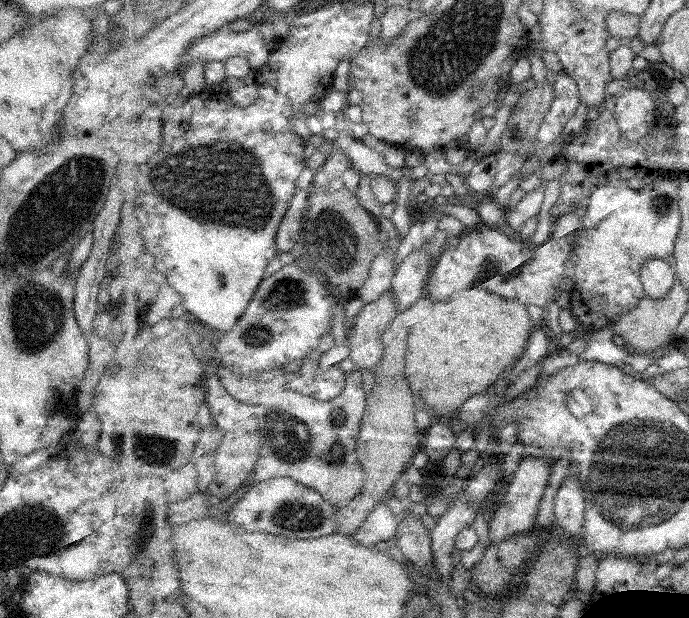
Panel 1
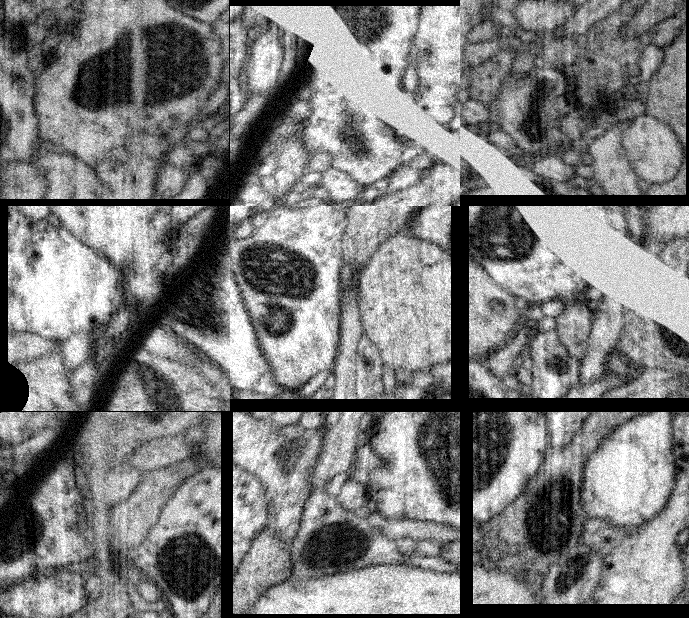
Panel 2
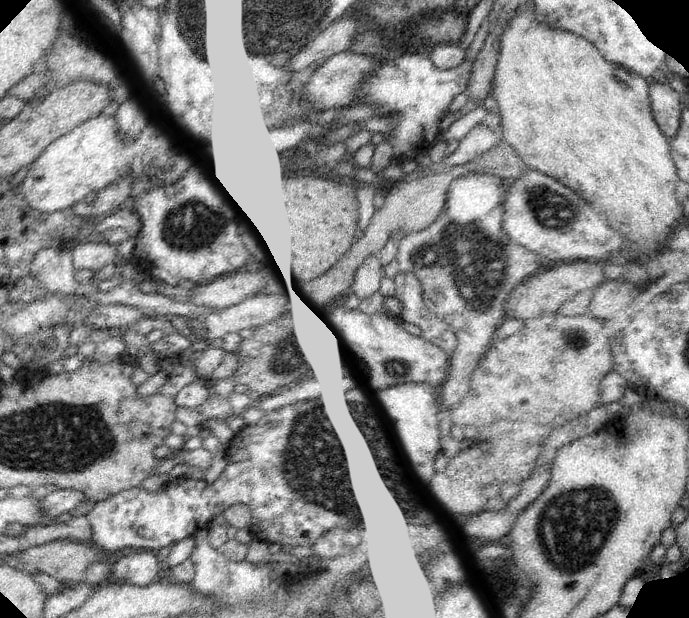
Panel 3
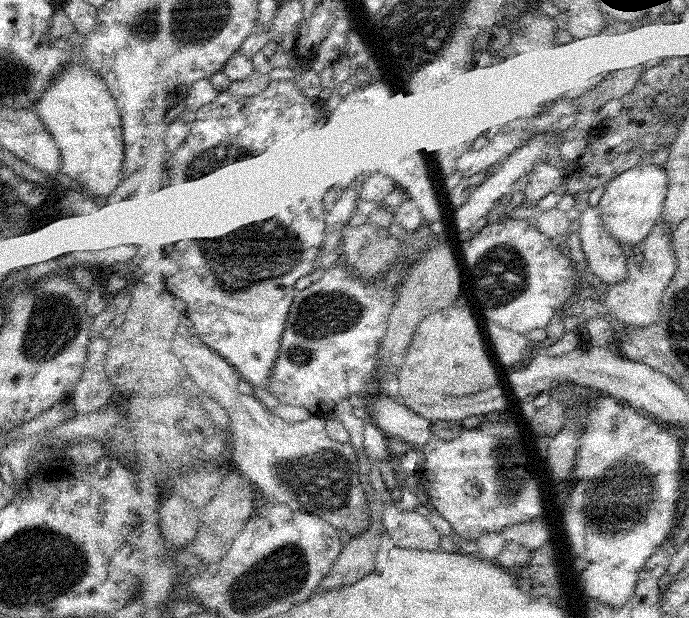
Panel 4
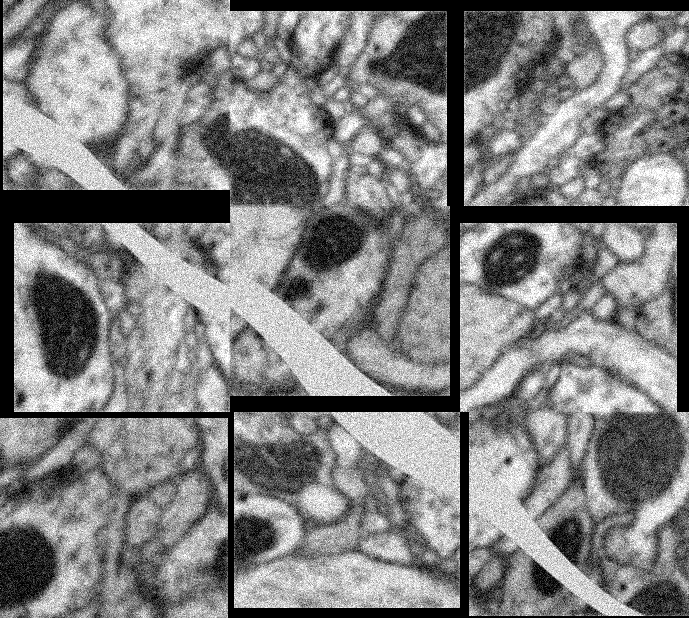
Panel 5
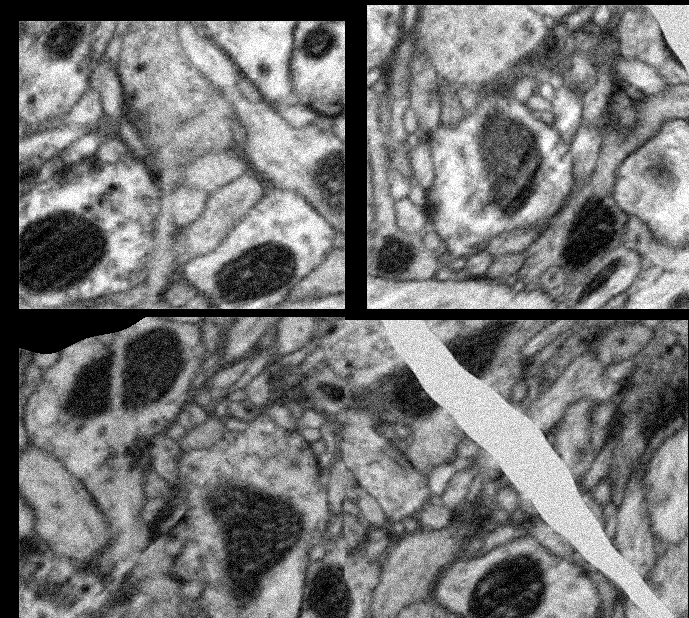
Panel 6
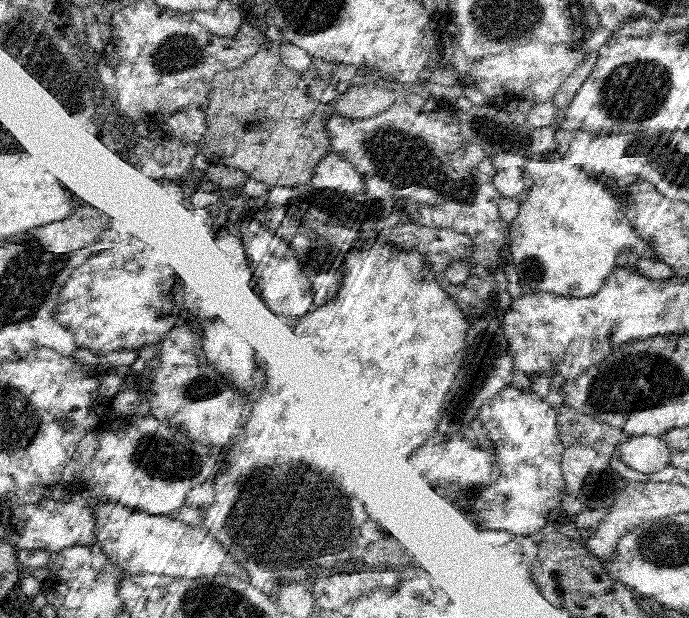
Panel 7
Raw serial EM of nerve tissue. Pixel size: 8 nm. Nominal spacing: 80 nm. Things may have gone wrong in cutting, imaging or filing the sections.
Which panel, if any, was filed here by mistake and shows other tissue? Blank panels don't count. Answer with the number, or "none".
7

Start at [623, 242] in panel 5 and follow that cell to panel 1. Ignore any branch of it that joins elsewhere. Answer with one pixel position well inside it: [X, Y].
[660, 278]

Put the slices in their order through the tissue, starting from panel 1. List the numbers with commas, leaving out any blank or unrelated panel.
1, 3, 5, 4, 6, 2

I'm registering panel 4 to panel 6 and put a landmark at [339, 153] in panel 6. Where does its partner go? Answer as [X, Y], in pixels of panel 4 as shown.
[328, 452]

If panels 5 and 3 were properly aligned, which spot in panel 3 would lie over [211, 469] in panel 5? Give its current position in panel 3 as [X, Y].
[510, 303]

